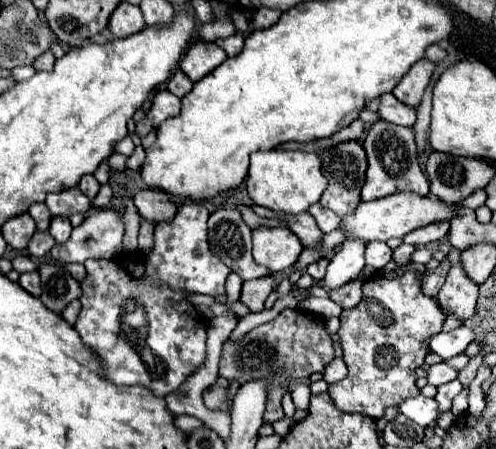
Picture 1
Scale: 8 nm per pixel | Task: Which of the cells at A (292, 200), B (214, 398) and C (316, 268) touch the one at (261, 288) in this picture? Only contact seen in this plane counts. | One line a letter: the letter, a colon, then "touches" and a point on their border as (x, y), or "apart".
A: apart
B: apart
C: apart

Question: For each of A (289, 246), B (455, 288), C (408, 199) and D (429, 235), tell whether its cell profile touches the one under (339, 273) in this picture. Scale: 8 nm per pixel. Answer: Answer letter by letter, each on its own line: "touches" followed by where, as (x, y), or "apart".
A: apart
B: apart
C: touches (358, 237)
D: apart

